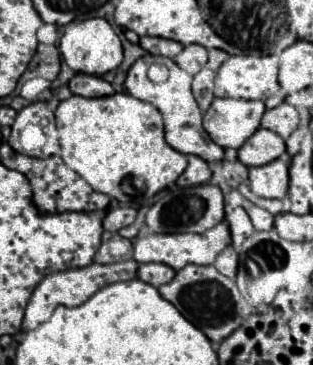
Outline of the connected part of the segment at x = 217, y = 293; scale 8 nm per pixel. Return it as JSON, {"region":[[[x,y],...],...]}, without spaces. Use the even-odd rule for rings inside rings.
{"region":[[[187,264],[181,268],[175,278],[163,286],[159,286],[159,292],[165,300],[169,300],[193,326],[201,328],[205,336],[219,344],[223,338],[227,338],[241,322],[241,294],[237,290],[237,284],[215,270],[215,266],[197,266]]]}

